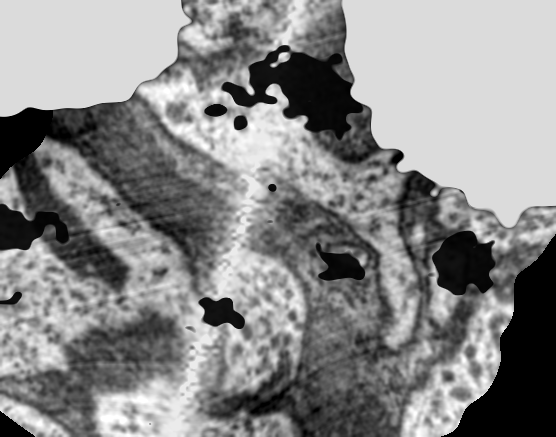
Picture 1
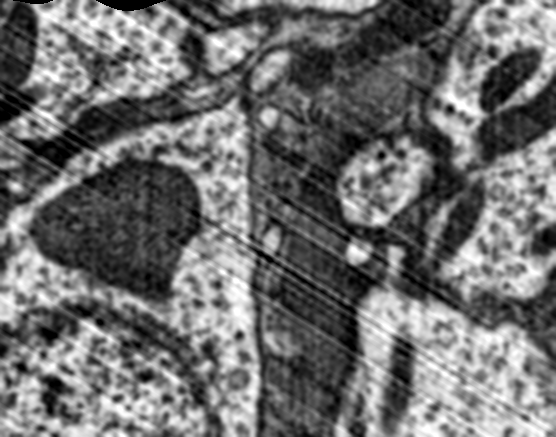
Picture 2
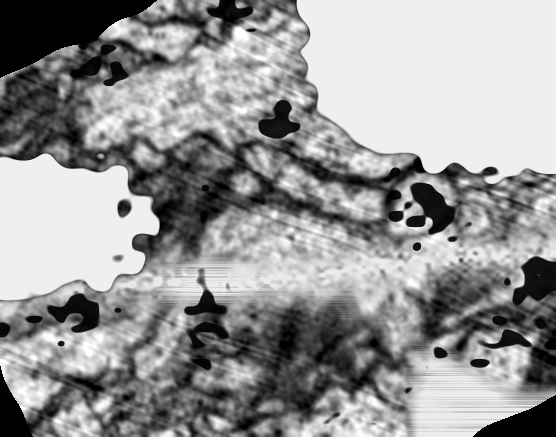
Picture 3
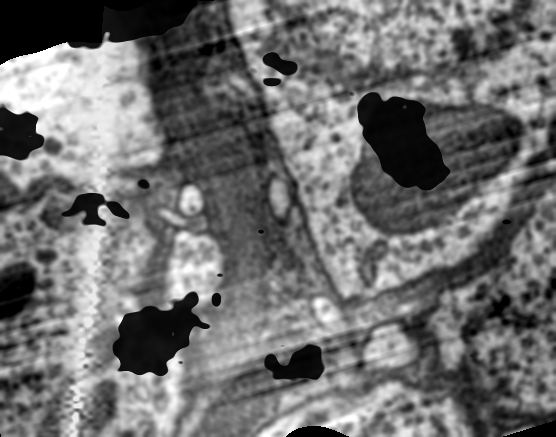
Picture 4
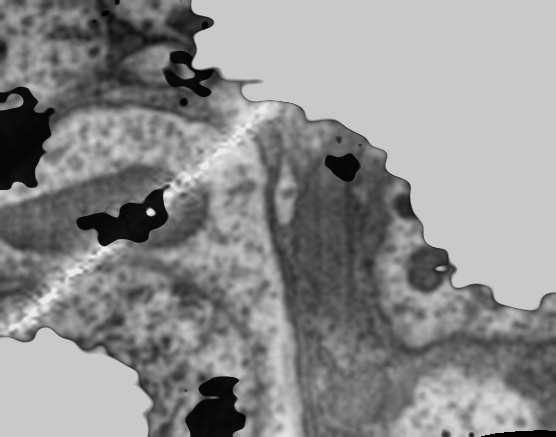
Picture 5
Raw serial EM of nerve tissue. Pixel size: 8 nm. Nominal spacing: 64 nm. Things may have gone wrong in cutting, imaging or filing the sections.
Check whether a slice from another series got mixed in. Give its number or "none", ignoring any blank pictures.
3

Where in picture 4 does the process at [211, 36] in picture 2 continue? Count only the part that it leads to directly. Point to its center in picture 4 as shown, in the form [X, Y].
[391, 346]

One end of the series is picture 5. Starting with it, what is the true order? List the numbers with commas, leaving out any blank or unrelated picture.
5, 4, 2, 1

